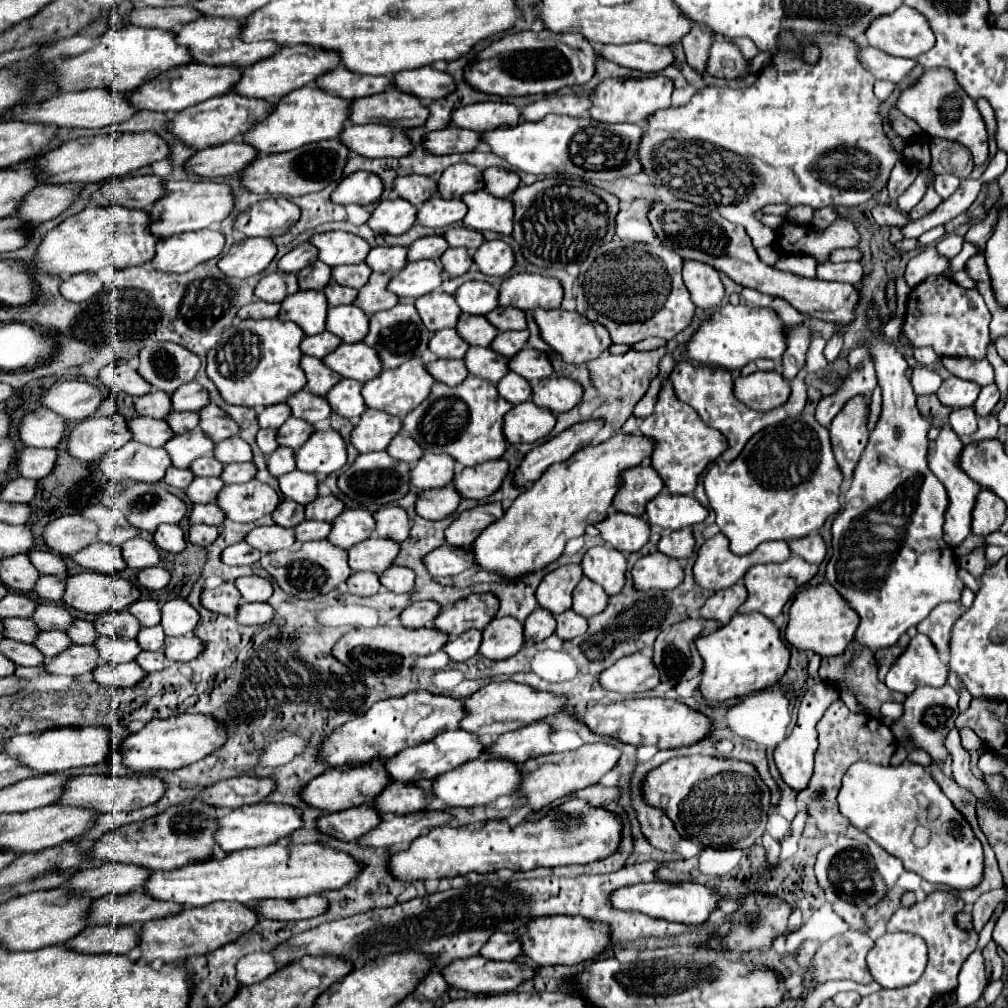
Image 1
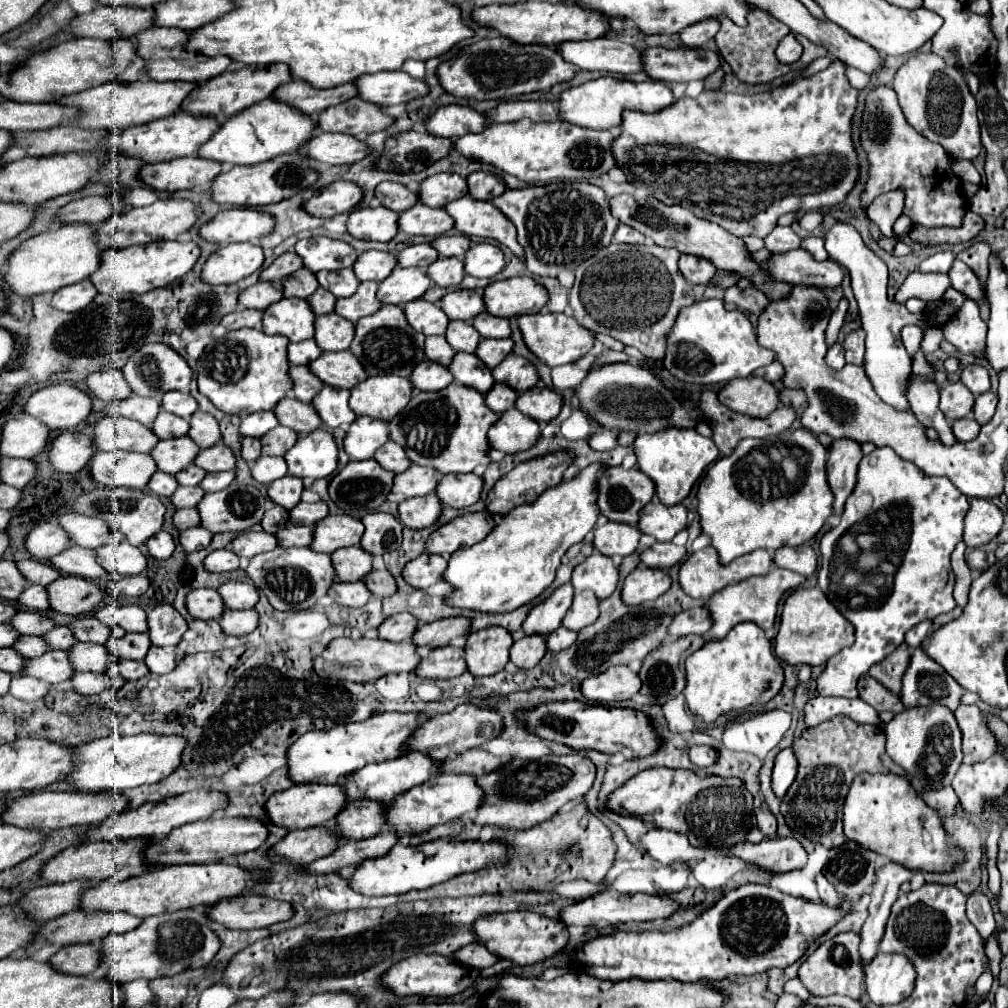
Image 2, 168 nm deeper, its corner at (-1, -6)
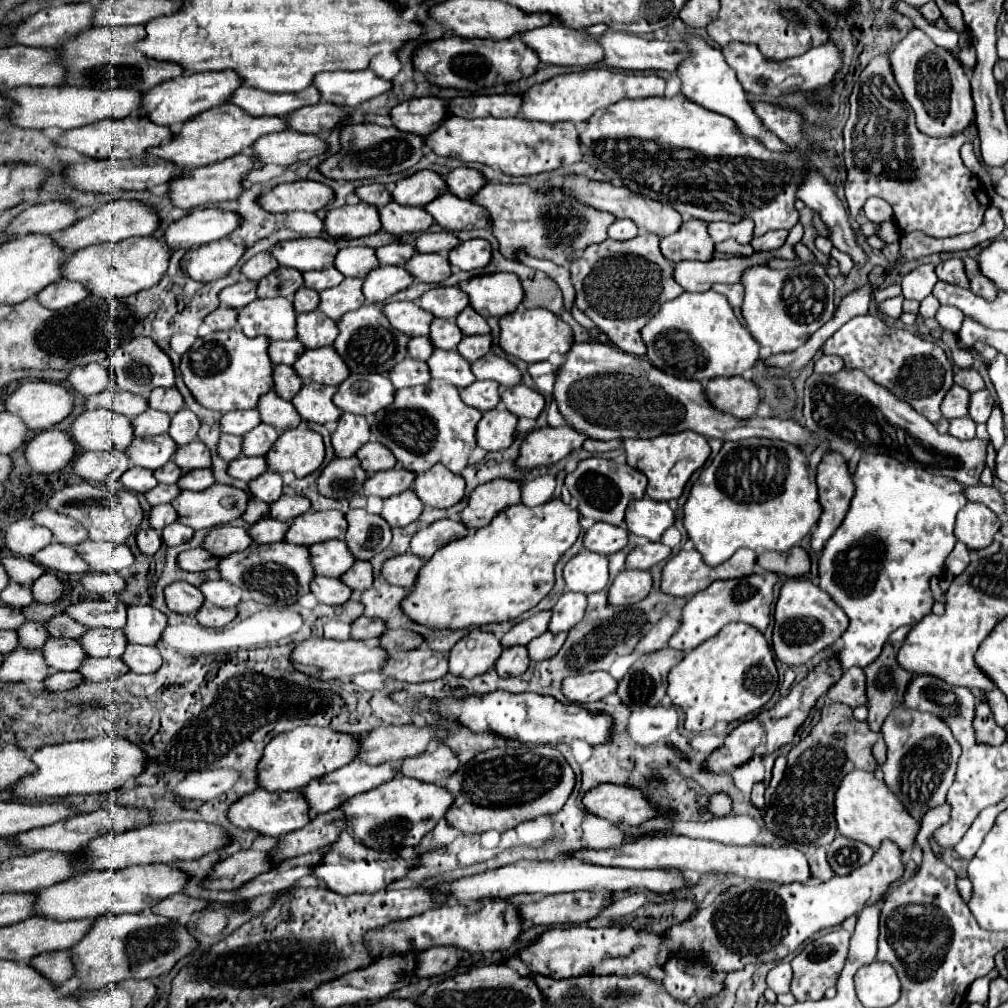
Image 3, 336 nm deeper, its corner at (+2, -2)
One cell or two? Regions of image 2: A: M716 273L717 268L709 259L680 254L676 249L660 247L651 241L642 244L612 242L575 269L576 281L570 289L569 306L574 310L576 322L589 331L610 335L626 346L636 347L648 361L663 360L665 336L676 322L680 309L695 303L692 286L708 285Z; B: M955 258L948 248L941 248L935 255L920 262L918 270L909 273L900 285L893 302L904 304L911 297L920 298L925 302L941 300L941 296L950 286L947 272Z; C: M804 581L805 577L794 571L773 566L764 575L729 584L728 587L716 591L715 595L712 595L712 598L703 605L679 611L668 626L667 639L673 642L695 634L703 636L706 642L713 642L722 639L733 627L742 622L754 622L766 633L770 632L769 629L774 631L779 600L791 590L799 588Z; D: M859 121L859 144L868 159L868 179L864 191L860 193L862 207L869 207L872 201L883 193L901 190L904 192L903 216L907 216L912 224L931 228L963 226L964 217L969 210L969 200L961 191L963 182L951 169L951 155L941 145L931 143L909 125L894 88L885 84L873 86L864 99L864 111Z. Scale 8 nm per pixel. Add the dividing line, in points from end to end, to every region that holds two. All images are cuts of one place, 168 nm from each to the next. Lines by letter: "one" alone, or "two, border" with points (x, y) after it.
A: two, border (680, 254), (677, 261), (679, 271), (691, 286)
B: two, border (916, 270), (925, 273), (946, 274)
C: two, border (703, 604), (709, 620), (708, 629), (703, 635)
D: one

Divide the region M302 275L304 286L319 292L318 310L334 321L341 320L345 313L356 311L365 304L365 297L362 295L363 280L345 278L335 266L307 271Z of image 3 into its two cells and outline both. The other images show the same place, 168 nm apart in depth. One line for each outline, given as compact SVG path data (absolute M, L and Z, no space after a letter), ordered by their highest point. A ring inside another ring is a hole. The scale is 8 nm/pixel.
M335 266L325 268L324 270L307 271L302 273L302 275L304 286L318 292L335 287L346 279Z
M347 277L341 284L320 291L318 310L334 321L341 320L345 313L356 311L358 307L365 304L362 284L362 279Z

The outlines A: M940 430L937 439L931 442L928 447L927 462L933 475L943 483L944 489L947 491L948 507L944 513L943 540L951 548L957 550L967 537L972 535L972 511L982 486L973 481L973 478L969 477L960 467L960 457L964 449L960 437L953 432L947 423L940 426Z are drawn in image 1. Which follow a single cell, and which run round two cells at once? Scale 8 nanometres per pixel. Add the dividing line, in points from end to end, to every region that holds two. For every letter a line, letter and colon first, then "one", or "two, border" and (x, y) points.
A: one

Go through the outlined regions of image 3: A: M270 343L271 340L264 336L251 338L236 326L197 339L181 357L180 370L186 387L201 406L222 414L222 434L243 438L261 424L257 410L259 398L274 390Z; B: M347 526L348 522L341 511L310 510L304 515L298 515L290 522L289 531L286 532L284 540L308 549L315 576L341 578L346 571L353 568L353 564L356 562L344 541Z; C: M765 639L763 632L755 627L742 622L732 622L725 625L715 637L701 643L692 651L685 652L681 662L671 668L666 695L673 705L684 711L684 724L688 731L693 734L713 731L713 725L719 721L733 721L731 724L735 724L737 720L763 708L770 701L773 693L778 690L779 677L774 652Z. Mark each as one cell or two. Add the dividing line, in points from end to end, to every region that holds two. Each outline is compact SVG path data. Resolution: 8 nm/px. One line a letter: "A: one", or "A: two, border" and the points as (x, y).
A: two, border (256, 408), (231, 410), (222, 414)
B: two, border (343, 539), (331, 538), (326, 541), (315, 542), (306, 547)
C: one

